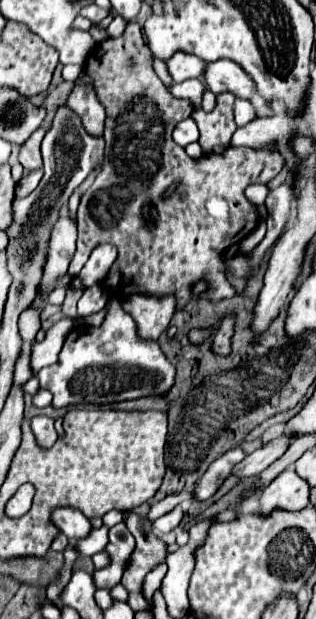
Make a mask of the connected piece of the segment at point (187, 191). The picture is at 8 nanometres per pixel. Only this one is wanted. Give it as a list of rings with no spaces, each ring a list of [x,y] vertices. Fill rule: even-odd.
[[[130,22],[122,36],[98,42],[84,64],[84,76],[92,80],[92,86],[102,106],[106,108],[106,152],[104,152],[104,164],[94,184],[80,198],[78,242],[68,274],[76,278],[84,262],[88,260],[90,250],[100,242],[108,242],[118,248],[118,258],[112,264],[106,280],[102,282],[104,290],[112,298],[124,300],[130,294],[174,296],[176,310],[182,310],[192,300],[192,288],[200,280],[204,280],[208,288],[204,290],[204,294],[198,294],[196,298],[208,298],[212,302],[218,302],[222,298],[236,294],[236,290],[226,278],[224,256],[232,244],[238,244],[258,226],[258,208],[252,202],[248,202],[244,190],[250,184],[258,182],[264,166],[270,168],[266,178],[272,180],[284,168],[284,158],[280,152],[266,148],[252,150],[252,148],[234,148],[234,146],[226,148],[222,154],[204,154],[198,160],[190,158],[182,146],[176,146],[172,130],[180,120],[176,108],[178,112],[180,108],[192,108],[192,102],[172,96],[164,86],[164,82],[154,72],[152,62],[154,54],[148,50],[142,26],[138,22]],[[172,184],[177,184],[175,191],[170,196],[164,196],[164,192]],[[212,194],[218,194],[228,200],[230,204],[228,220],[214,220],[206,212],[204,204]]]

